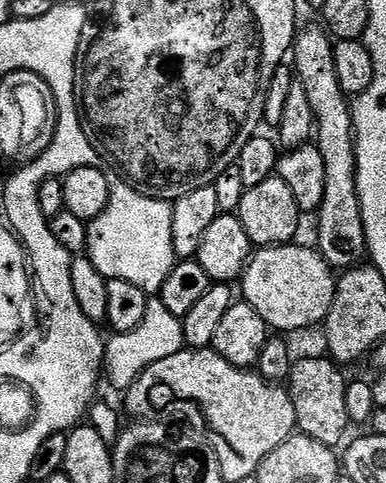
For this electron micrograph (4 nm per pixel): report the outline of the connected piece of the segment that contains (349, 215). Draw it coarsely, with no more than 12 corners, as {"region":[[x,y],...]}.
{"region":[[297,31],[326,194],[314,244],[333,270],[368,252],[350,100],[333,41]]}

